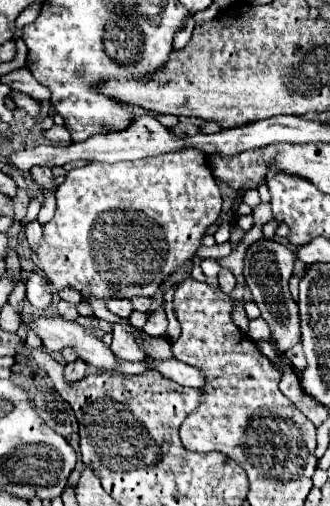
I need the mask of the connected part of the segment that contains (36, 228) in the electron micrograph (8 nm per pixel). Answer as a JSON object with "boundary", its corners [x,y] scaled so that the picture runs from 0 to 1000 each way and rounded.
{"boundary":[[[97,437],[79,445],[79,476],[91,492],[109,492],[109,484],[127,476],[127,445],[115,437]]]}

